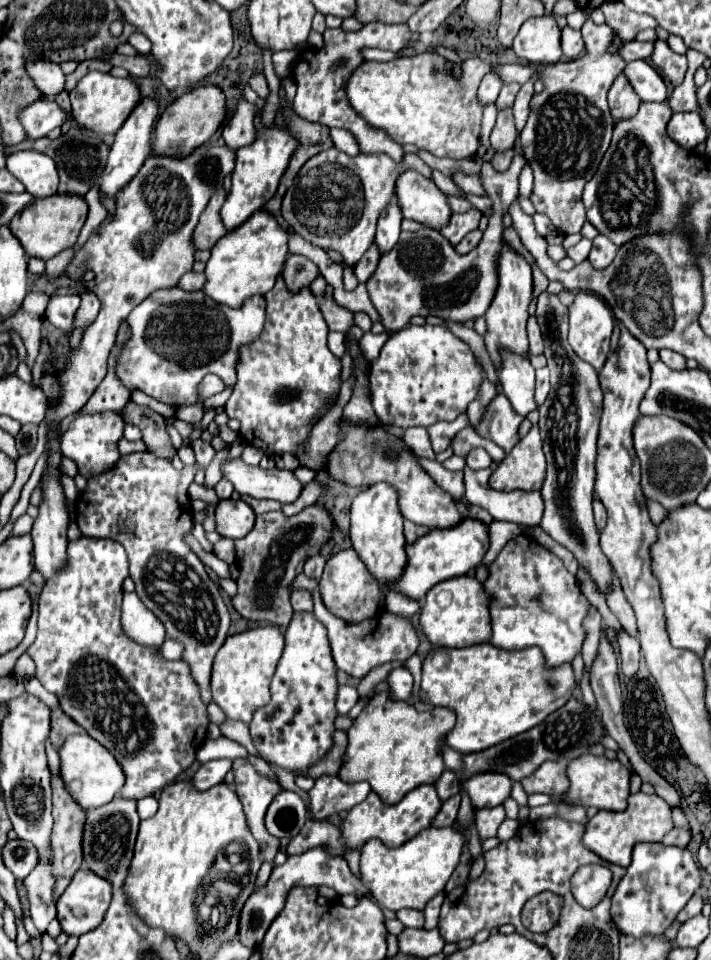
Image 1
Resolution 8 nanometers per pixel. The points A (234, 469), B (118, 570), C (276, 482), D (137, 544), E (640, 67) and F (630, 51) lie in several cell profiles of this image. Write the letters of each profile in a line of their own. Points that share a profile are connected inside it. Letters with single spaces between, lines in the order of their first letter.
A C
B
D
E
F

